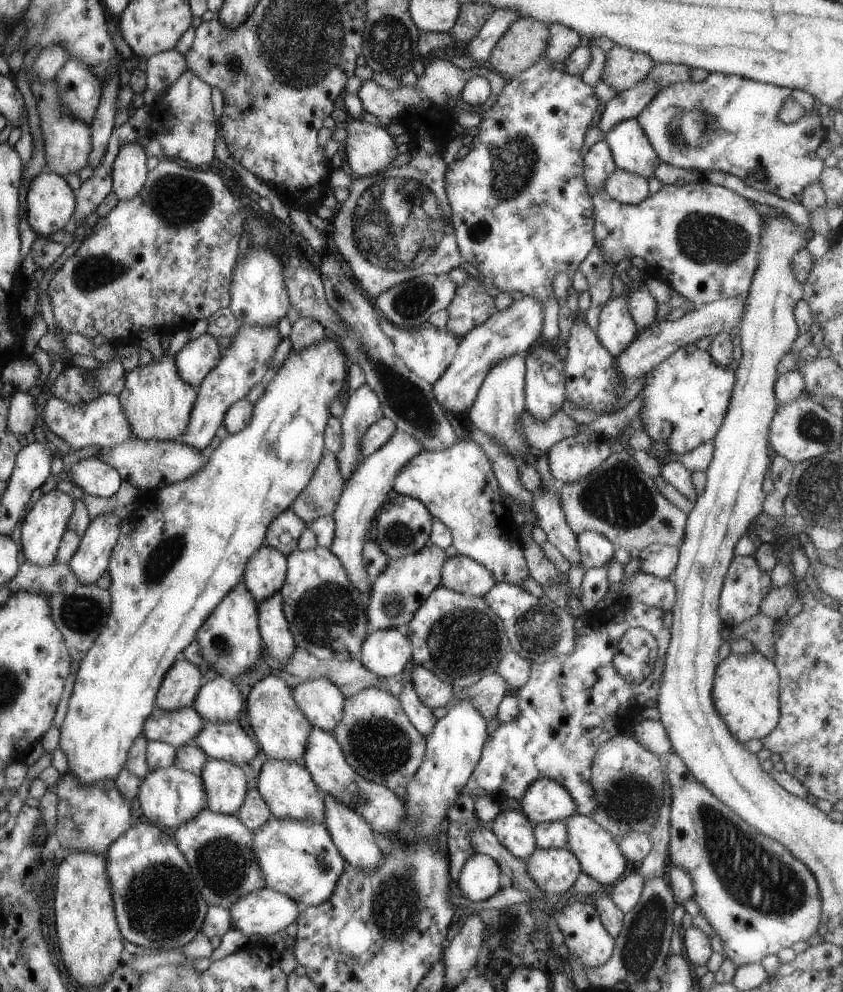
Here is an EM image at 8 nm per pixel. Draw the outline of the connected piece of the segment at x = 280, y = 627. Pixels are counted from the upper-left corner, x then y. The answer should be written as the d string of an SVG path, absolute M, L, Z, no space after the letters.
M280 591L259 603L258 616L264 649L275 661L285 661L296 646L284 614L283 596Z

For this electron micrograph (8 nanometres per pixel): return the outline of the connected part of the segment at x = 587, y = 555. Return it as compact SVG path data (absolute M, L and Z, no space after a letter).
M594 531L581 532L577 535L577 543L581 566L586 571L610 563L618 549L611 540Z

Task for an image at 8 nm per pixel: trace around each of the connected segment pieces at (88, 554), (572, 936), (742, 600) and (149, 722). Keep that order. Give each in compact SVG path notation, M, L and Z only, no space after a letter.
M113 513L100 514L90 521L78 550L68 562L80 583L95 583L108 568L120 523L120 517Z
M576 901L574 904L566 906L564 903L561 903L554 907L552 912L554 918L556 918L559 930L565 936L565 944L568 946L569 952L584 967L596 968L604 964L612 956L615 940L606 930L599 912L593 904Z
M734 556L724 577L719 613L728 630L759 612L762 599L772 590L770 573L764 572L753 556Z
M193 705L175 711L164 711L155 706L145 720L143 733L148 741L168 743L177 749L184 743L193 743L203 722Z

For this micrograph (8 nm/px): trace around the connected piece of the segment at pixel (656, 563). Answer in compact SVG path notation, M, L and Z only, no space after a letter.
M652 543L638 552L638 558L640 572L668 579L676 570L678 550L670 545Z

